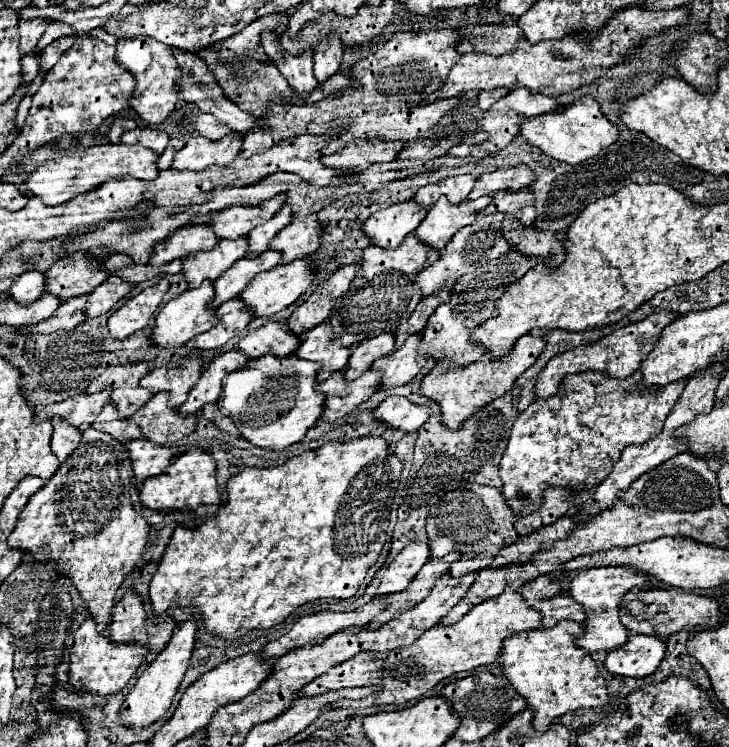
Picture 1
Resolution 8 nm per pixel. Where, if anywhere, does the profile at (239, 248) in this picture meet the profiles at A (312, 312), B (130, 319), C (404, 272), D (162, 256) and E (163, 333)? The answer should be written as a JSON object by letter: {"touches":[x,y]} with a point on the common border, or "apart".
{"A":"apart","B":"apart","C":"apart","D":{"touches":[202,250]},"E":{"touches":[202,282]}}

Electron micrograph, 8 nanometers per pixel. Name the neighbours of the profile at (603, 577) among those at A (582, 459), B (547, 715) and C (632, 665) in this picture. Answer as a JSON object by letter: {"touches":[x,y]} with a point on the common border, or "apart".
{"A":"apart","B":{"touches":[579,645]},"C":{"touches":[619,645]}}

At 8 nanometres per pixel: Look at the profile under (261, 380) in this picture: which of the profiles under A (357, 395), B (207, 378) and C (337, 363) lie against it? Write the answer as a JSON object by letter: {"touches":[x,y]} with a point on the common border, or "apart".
{"A":{"touches":[324,400]},"B":{"touches":[227,375]},"C":{"touches":[310,360]}}

